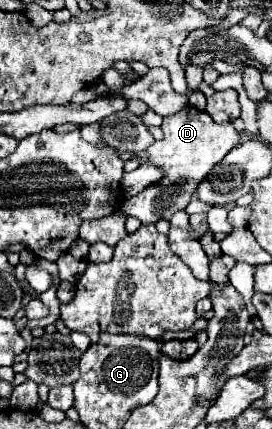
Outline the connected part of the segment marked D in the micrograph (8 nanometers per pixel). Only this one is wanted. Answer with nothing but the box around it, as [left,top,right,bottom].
[120,107,238,225]

